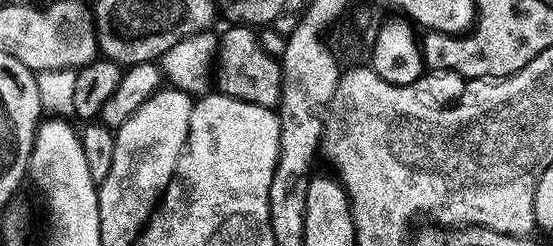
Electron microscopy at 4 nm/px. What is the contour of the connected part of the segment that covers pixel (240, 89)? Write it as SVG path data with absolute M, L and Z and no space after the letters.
M229 27L225 34L221 33L217 46L215 64L215 89L222 97L239 99L243 103L251 103L255 107L276 110L281 104L281 92L284 91L284 75L282 62L273 57L261 42L258 30L253 27Z

